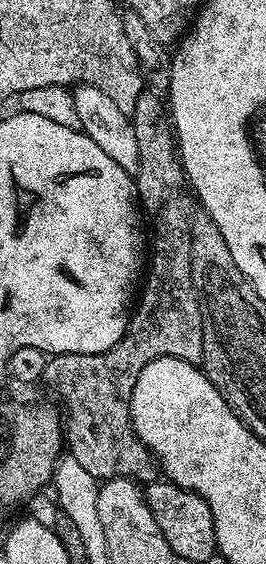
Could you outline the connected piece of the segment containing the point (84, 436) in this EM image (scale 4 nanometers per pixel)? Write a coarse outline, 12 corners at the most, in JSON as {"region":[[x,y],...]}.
{"region":[[168,104],[132,113],[146,289],[100,354],[51,355],[69,455],[99,482],[152,465],[130,399],[161,356],[201,365],[196,200]]}

